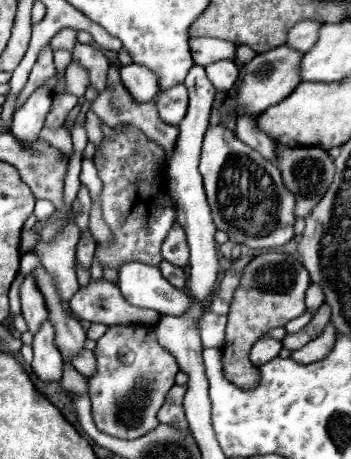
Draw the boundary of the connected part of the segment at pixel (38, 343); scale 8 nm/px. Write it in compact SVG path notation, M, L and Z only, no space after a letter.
M50 321L40 325L40 331L34 333L32 341L34 361L32 369L42 381L60 381L62 379L62 355L54 343L54 327Z

